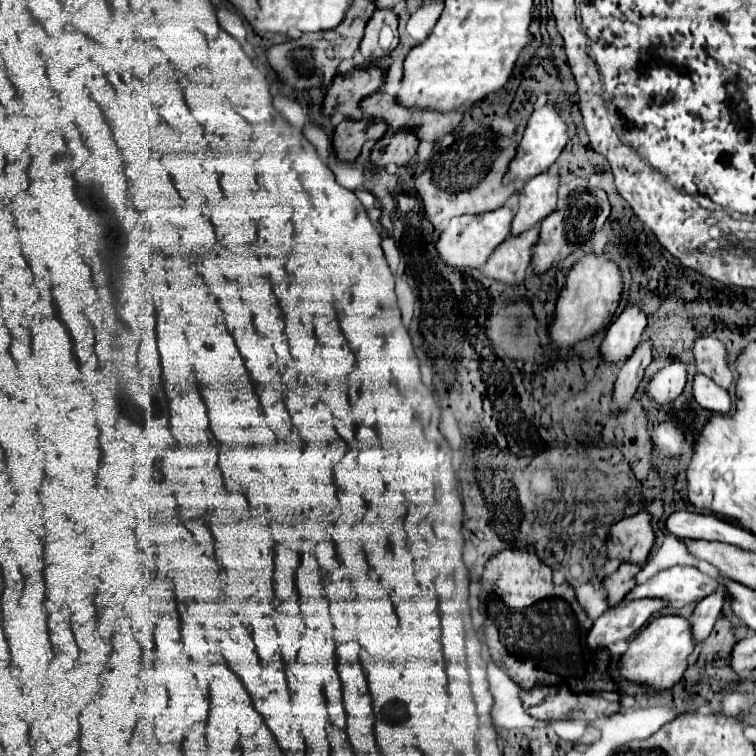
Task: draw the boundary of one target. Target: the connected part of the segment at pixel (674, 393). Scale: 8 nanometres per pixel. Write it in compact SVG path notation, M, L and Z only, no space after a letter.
M673 362L667 364L665 368L661 368L653 380L647 386L647 396L655 402L655 404L667 404L671 400L675 400L681 390L687 384L687 364L685 362Z

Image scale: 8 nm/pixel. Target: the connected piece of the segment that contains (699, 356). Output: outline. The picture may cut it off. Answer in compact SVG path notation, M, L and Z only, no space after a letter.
M699 338L693 346L693 354L697 360L697 370L721 388L729 388L735 380L731 368L729 368L729 358L725 346L717 338Z

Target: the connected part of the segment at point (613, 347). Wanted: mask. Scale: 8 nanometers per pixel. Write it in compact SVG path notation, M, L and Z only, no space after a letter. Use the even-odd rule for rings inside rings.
M639 304L627 306L619 318L611 324L603 344L601 354L607 362L621 362L625 360L635 346L643 340L647 328L647 312Z

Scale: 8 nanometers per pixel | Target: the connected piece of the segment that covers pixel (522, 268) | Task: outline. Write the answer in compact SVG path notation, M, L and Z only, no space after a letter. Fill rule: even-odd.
M535 224L533 228L525 230L523 234L509 236L487 260L483 272L495 280L503 280L507 284L521 284L527 272L527 266L531 262L533 246L539 240L539 228L541 224Z

